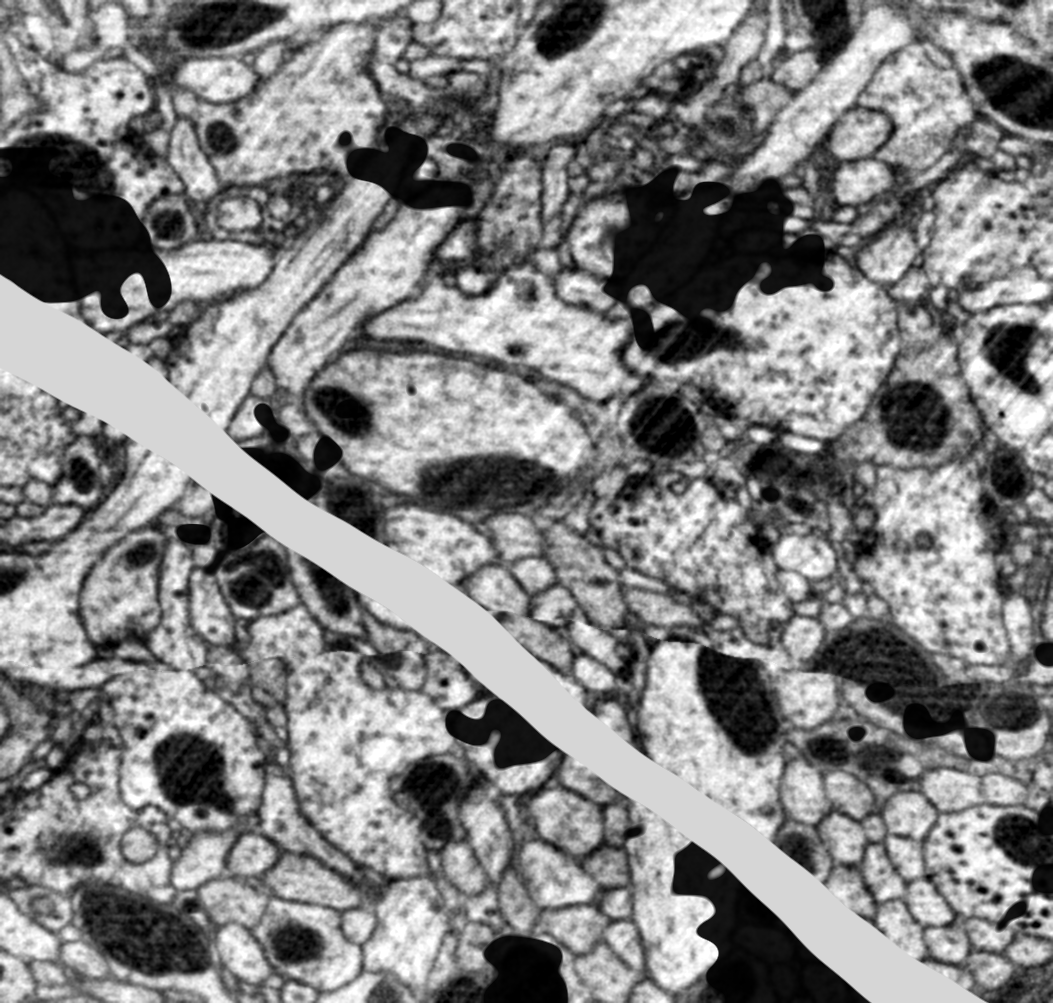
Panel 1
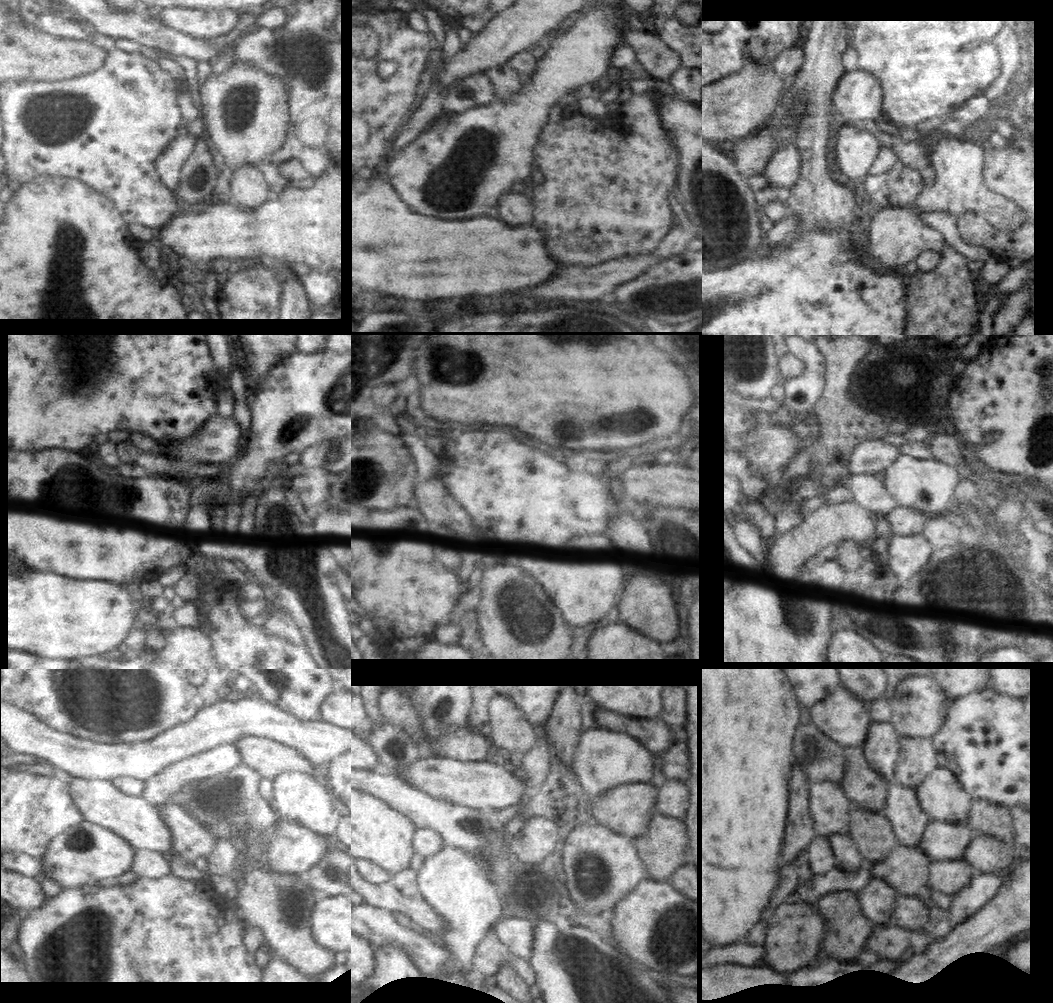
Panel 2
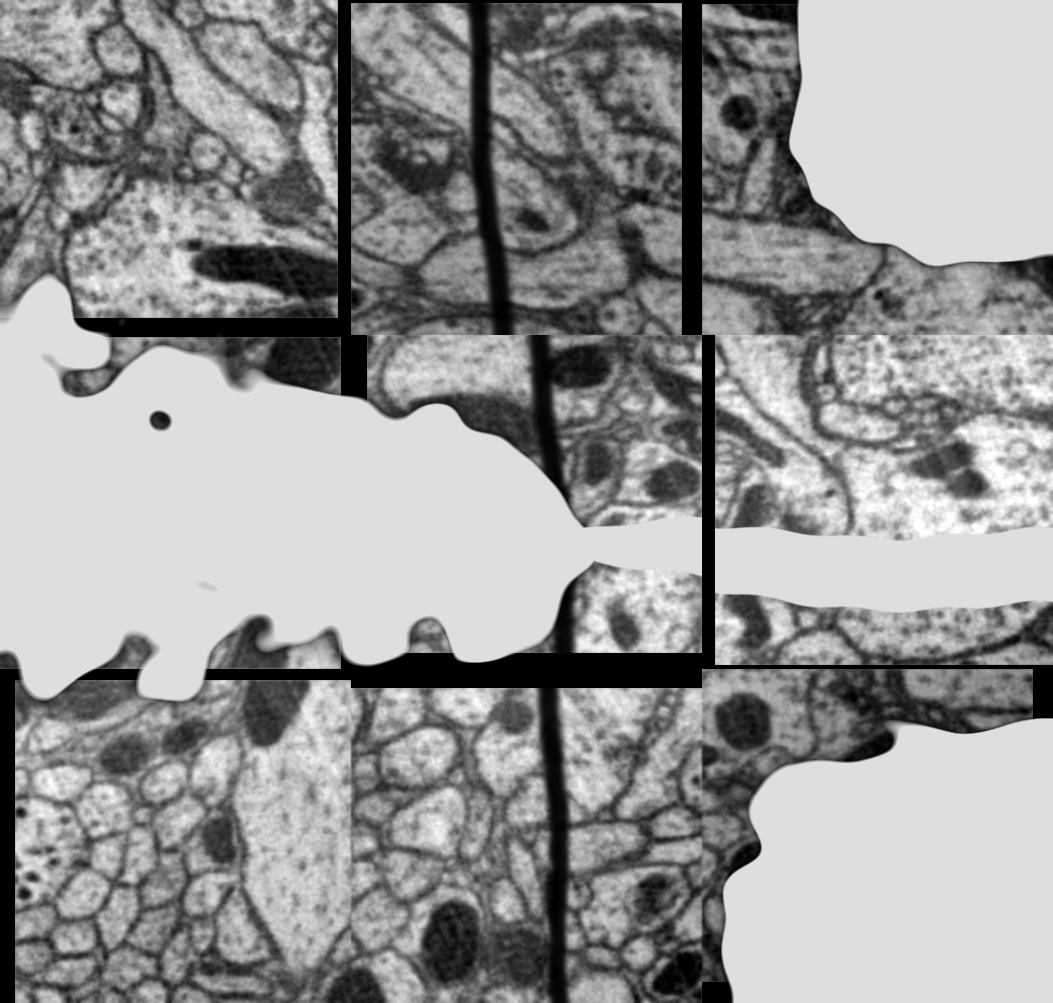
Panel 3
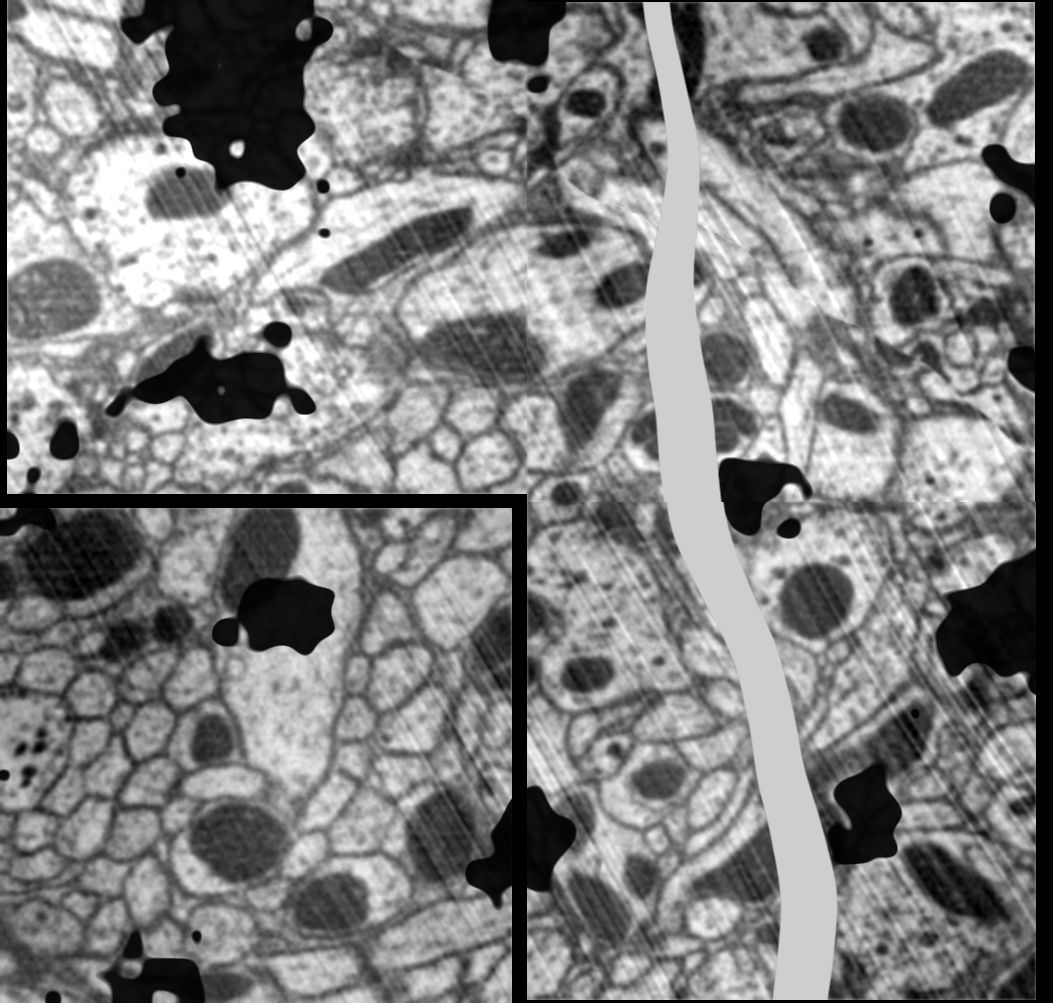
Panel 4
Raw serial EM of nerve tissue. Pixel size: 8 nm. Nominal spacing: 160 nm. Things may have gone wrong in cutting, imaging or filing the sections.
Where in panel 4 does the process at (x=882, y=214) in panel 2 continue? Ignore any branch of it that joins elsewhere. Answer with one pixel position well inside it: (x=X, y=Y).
(x=72, y=109)

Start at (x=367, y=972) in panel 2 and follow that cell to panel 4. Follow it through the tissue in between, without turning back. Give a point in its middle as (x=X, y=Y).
(x=713, y=917)

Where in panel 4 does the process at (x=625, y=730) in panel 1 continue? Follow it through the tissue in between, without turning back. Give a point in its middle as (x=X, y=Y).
(x=390, y=623)

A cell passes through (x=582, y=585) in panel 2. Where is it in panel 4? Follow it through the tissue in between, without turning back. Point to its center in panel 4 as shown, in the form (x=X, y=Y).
(x=455, y=597)

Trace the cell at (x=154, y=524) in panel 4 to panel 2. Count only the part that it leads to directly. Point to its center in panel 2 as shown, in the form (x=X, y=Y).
(x=907, y=556)

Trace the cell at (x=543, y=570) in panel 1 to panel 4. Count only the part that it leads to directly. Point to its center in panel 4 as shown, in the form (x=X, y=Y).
(x=446, y=443)

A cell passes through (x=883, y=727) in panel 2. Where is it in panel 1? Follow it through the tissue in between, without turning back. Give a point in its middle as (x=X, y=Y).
(x=886, y=885)

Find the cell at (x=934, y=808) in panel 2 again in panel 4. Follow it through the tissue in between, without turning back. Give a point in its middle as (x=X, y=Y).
(x=67, y=795)

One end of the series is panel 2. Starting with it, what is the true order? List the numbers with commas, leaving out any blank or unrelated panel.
2, 3, 1, 4

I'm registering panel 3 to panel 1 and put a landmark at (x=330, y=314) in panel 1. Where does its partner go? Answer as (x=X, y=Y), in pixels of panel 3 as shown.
(x=595, y=281)

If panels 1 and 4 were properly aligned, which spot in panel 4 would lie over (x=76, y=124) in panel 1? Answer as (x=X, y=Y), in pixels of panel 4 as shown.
(x=975, y=36)

